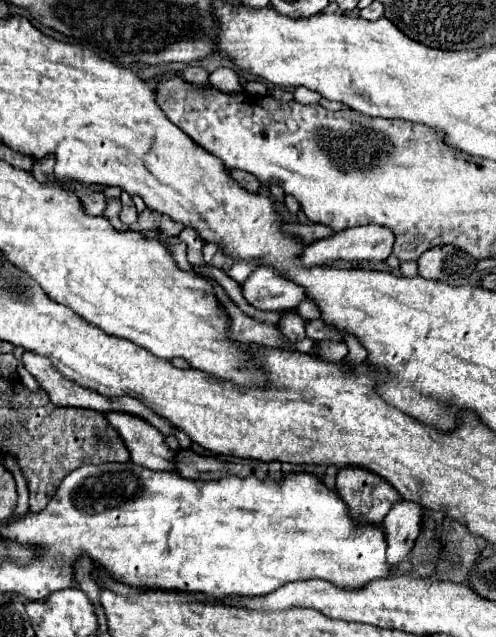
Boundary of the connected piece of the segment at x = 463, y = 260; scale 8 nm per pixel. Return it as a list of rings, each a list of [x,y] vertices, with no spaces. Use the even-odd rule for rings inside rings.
[[[434,246],[418,258],[422,278],[454,282],[468,278],[476,268],[476,260],[456,246]]]

